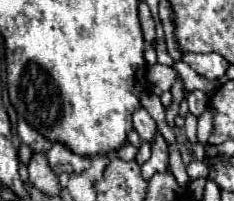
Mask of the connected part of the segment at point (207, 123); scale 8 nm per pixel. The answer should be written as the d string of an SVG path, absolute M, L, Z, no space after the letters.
M207 107L201 115L199 115L199 125L197 125L197 139L201 143L207 143L211 131L213 131L213 119L215 119L215 111L211 107Z

